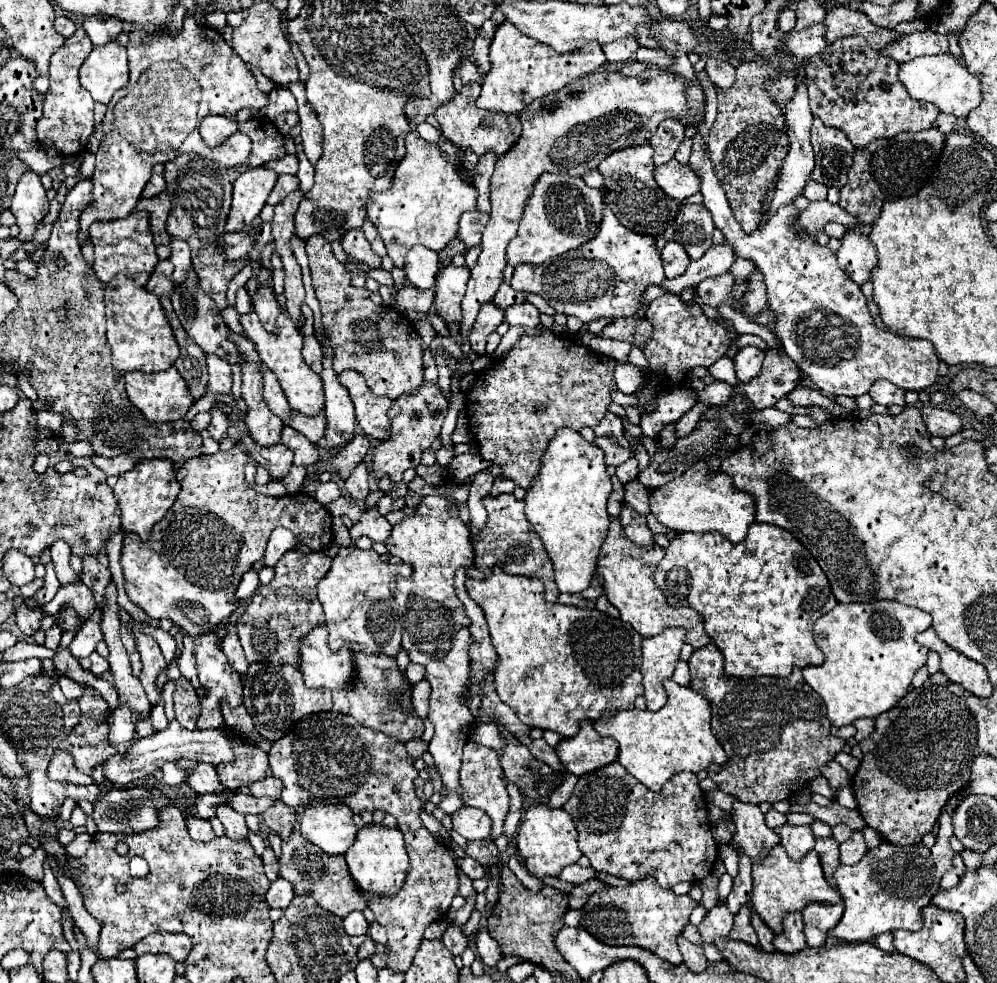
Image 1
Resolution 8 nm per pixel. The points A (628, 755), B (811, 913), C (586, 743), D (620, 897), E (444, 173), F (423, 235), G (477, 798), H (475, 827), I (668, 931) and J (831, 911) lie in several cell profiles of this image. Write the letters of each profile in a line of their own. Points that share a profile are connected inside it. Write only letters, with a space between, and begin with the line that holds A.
A
B J
C
D I
E F
G
H

